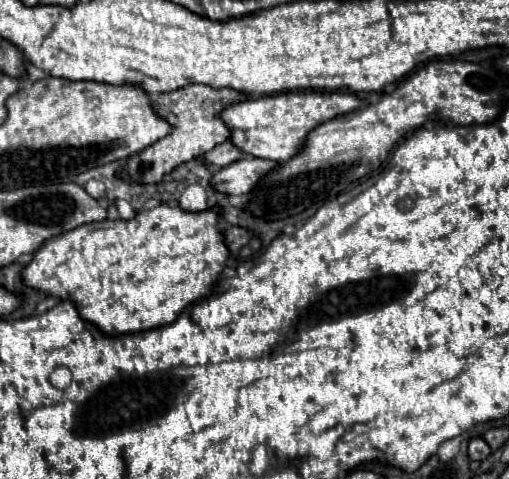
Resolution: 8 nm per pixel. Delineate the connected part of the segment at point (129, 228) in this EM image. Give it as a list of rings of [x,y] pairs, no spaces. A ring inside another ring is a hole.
[[[158,205],[150,211],[138,211],[130,221],[106,219],[88,223],[42,243],[34,253],[34,259],[22,271],[22,283],[62,301],[74,303],[80,317],[108,337],[170,325],[178,319],[184,307],[212,293],[226,265],[228,247],[224,245],[224,235],[216,229],[218,219],[218,209],[188,213],[178,205]]]

